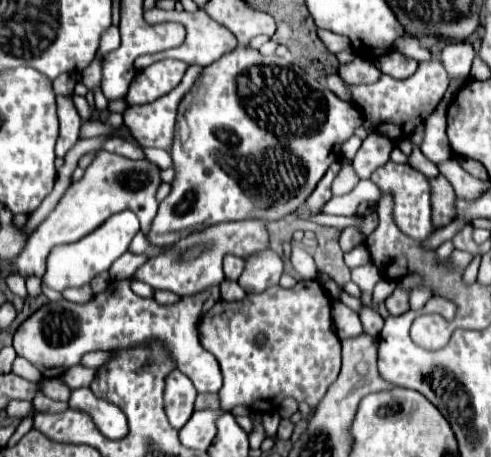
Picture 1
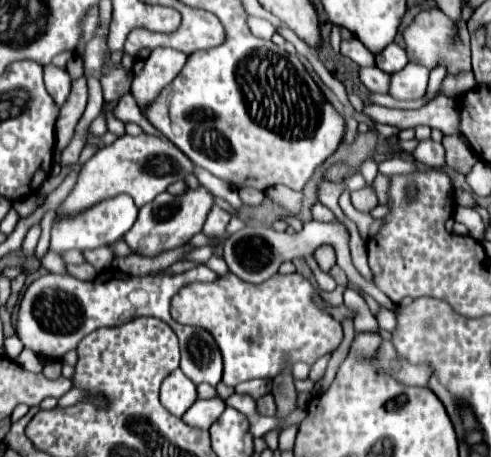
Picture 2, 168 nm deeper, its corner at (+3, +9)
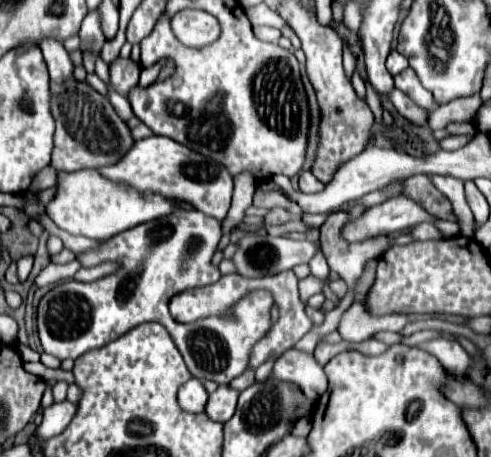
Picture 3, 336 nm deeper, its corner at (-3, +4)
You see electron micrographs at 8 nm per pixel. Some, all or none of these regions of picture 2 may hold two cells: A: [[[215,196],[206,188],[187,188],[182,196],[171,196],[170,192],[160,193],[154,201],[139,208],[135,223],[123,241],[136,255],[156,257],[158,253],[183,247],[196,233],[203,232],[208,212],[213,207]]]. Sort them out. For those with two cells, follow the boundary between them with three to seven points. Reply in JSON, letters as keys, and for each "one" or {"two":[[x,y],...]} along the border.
{"A":"one"}

